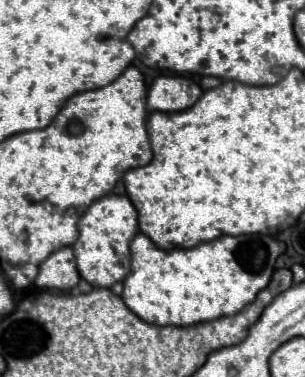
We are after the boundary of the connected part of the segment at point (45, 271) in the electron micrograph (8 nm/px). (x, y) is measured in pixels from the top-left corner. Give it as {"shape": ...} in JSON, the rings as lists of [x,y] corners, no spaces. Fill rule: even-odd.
{"shape":[[[62,247],[54,251],[42,265],[36,277],[36,287],[40,289],[60,289],[70,291],[80,281],[74,253],[70,247]]]}

